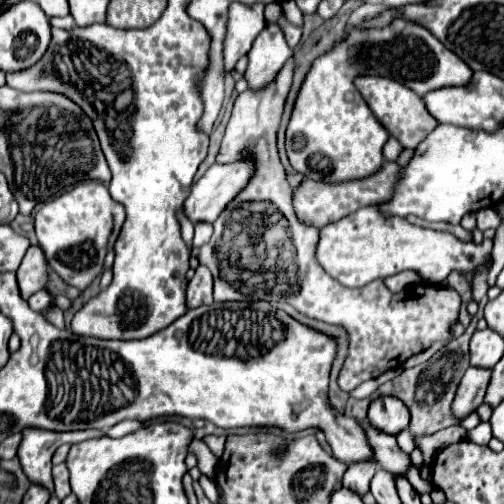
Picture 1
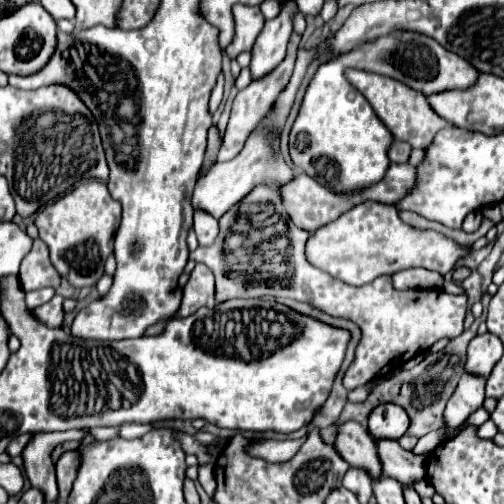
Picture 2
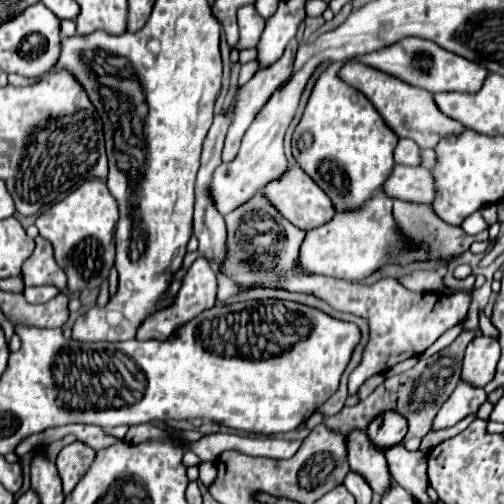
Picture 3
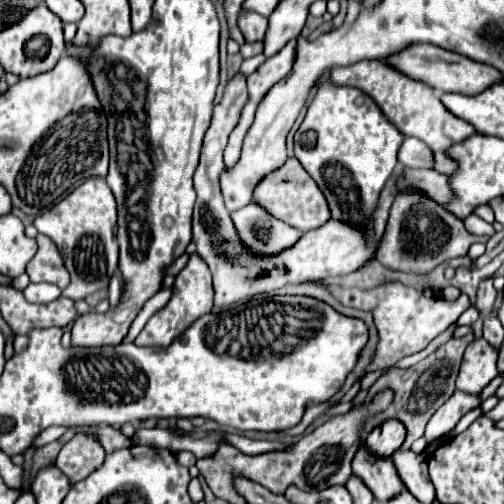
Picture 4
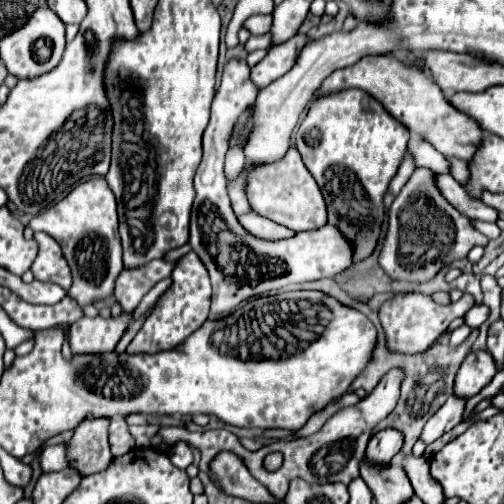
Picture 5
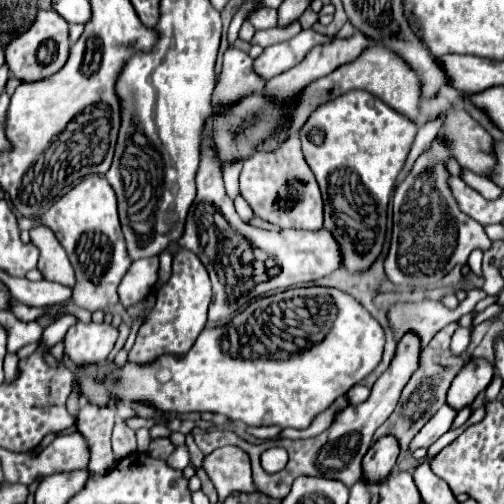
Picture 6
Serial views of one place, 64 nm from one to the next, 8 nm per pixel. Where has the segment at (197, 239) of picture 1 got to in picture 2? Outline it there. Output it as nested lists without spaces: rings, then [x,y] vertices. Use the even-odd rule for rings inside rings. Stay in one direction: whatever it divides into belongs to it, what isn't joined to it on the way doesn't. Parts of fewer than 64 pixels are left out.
[[[196,208],[194,210],[194,232],[198,236],[200,246],[212,246],[218,238],[218,232],[220,232],[218,218],[214,218],[212,214]]]

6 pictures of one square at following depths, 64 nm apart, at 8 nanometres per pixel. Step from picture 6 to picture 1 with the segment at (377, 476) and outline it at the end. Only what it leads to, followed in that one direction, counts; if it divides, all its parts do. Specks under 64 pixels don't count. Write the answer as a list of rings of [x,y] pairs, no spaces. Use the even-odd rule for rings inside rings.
[[[382,396],[370,404],[368,422],[372,428],[396,436],[398,432],[408,428],[410,412],[400,400],[390,398],[390,396]]]

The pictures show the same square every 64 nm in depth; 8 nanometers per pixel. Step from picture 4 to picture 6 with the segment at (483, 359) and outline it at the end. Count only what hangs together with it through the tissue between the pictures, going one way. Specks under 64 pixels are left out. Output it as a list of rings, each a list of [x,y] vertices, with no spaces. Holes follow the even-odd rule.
[[[472,358],[456,376],[456,380],[452,382],[450,390],[448,390],[448,406],[452,406],[456,412],[460,412],[462,408],[470,406],[474,402],[474,398],[486,390],[486,386],[490,384],[494,376],[494,366],[486,360],[476,360]]]

